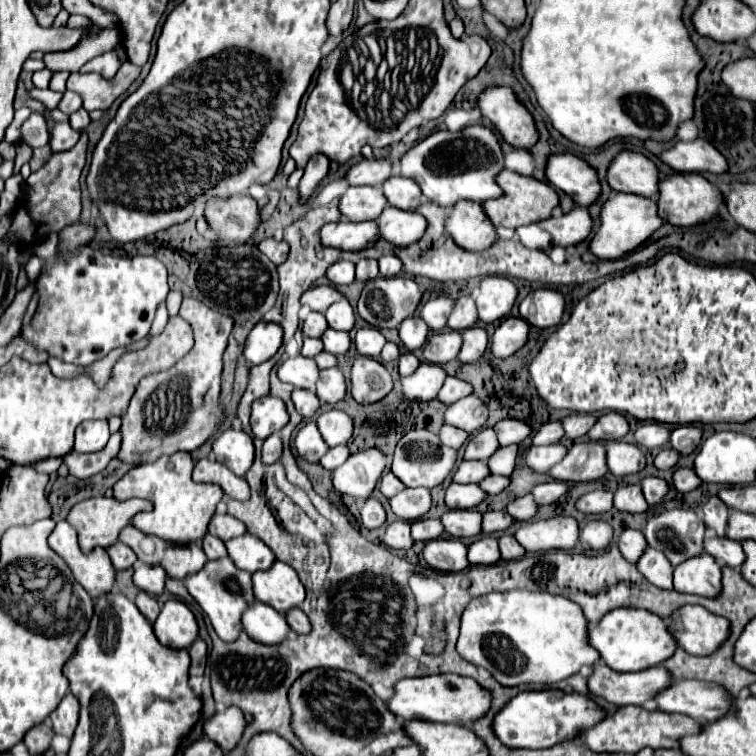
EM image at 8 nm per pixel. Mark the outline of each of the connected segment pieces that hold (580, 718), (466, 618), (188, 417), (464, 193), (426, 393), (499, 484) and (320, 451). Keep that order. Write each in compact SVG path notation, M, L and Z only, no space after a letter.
M524 691L516 695L494 719L494 733L506 747L516 749L548 749L560 741L576 739L576 729L586 729L602 721L606 711L590 697L580 693L552 691Z
M514 589L506 593L488 593L470 601L462 615L456 651L468 663L488 669L500 685L508 687L522 683L554 685L560 683L562 679L576 675L584 665L592 667L600 659L600 653L596 653L592 645L588 645L588 621L574 601L560 595L550 595L546 591L524 591L524 589Z
M186 297L180 307L184 317L194 329L194 347L174 367L144 377L122 417L122 445L118 459L138 467L152 463L162 455L176 451L194 451L204 445L224 423L226 413L220 405L220 375L222 355L232 333L232 317L210 309L206 303Z
M468 125L456 133L436 131L414 145L400 161L400 173L414 179L422 193L442 207L452 207L462 199L484 203L502 197L502 189L496 185L496 177L502 171L504 151L500 139L484 125Z
M422 363L416 373L410 377L402 377L402 391L408 399L414 401L430 401L436 399L442 383L446 379L446 371L434 363Z
M488 475L480 487L488 493L488 495L498 495L502 493L506 487L510 485L510 477L502 477L502 475Z
M308 421L298 431L294 443L296 443L296 449L298 449L300 457L304 457L310 463L318 463L320 457L324 457L324 453L328 451L328 445L320 437L320 431L318 431L318 427L316 427L314 421Z

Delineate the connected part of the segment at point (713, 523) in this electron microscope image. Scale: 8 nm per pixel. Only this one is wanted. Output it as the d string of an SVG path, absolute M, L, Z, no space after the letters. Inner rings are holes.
M710 497L702 511L704 511L704 523L706 523L706 527L710 531L716 531L718 537L726 537L730 509L718 497Z

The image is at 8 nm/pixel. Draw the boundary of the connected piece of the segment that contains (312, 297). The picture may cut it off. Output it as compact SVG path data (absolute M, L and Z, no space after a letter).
M320 285L320 287L312 287L302 295L302 305L308 305L312 311L320 311L324 313L328 309L328 305L336 303L342 299L342 293L336 291L330 285Z

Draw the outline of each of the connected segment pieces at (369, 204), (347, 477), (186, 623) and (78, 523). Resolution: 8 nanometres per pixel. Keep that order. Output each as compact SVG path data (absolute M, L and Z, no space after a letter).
M350 187L340 199L340 213L348 221L372 221L386 205L388 199L380 187Z
M366 449L350 455L344 465L332 471L334 489L342 495L354 497L356 501L366 501L382 477L384 467L386 457L380 449Z
M172 599L164 603L154 623L154 633L166 647L188 649L188 645L192 645L192 641L198 637L198 625L192 611L184 603Z
M92 497L92 499L86 499L86 501L80 501L76 503L66 521L70 525L74 525L74 529L78 531L78 543L80 543L80 549L84 553L90 553L94 547L110 547L118 541L118 533L130 523L130 519L140 513L140 511L146 511L146 509L152 509L152 505L144 499L128 499L128 501L116 501L114 497Z

